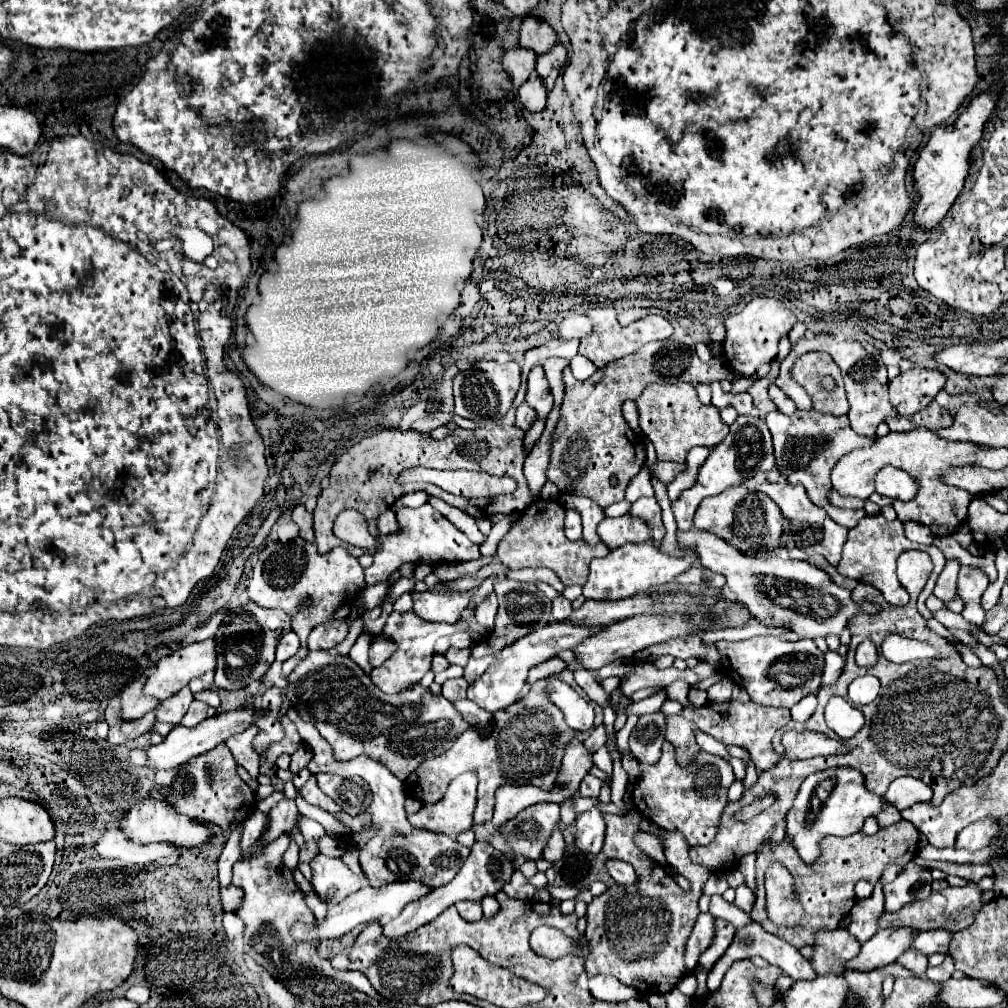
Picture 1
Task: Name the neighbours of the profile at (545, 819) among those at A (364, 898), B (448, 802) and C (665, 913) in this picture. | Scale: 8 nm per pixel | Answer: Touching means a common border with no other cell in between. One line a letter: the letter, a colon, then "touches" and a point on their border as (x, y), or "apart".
A: apart
B: apart
C: apart

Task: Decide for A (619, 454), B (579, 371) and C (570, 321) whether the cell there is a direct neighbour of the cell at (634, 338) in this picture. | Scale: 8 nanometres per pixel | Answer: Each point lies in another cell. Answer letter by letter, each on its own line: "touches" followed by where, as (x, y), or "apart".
A: touches (644, 344)
B: touches (589, 359)
C: touches (590, 324)

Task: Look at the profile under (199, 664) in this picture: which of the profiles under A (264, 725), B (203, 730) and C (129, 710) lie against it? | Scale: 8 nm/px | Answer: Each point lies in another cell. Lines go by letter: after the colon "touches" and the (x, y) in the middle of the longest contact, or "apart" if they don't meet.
A: apart
B: apart
C: touches (146, 694)

